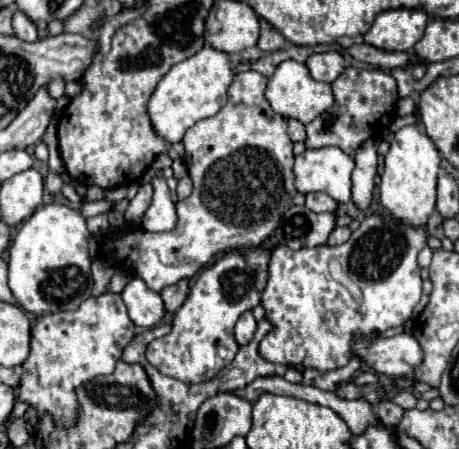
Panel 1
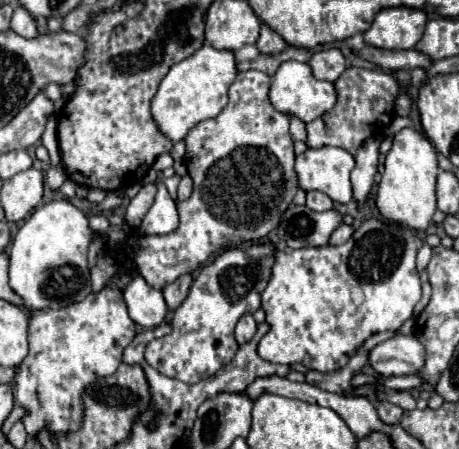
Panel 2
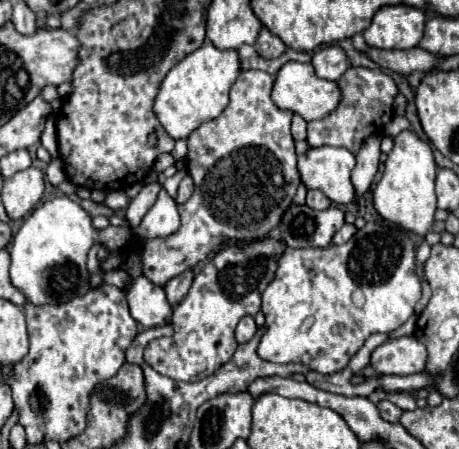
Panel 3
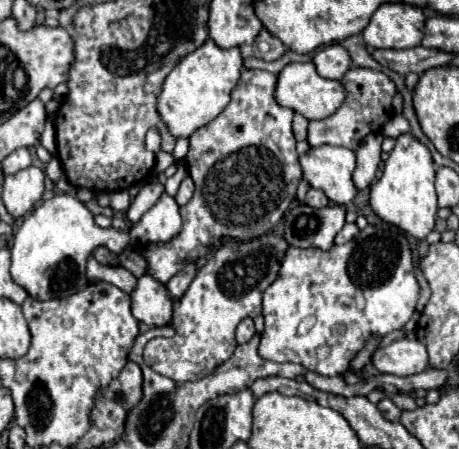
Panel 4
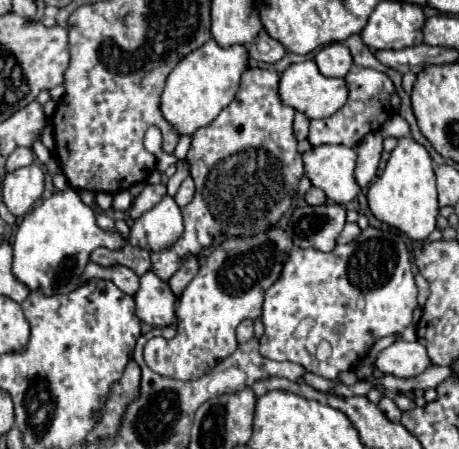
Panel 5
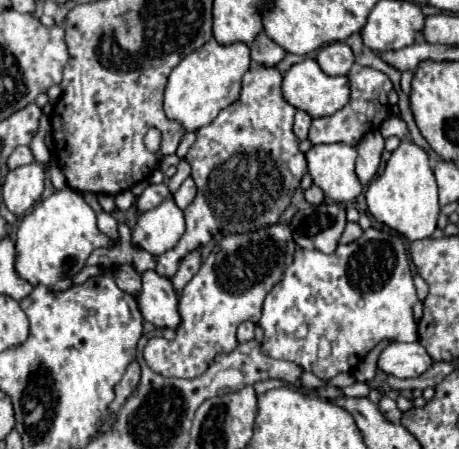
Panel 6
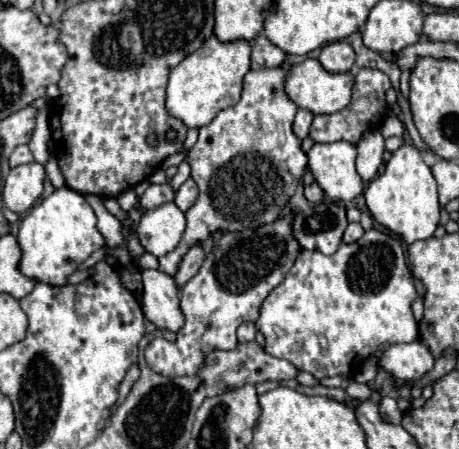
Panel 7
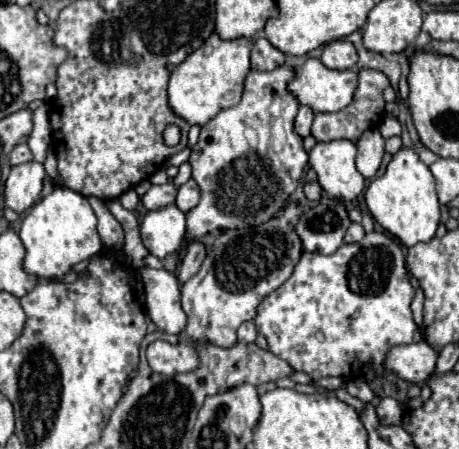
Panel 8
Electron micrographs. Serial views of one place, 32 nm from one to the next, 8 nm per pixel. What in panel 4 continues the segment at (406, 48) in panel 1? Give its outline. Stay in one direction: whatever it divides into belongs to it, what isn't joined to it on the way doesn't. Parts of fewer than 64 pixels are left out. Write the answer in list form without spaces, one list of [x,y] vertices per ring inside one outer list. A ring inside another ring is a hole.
[[[382,4],[362,32],[370,48],[414,48],[422,40],[424,12],[408,4]]]

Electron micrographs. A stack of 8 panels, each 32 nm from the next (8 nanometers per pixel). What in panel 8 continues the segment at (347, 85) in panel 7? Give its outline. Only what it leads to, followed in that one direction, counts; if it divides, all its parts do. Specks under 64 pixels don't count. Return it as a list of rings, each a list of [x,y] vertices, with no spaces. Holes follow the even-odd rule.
[[[308,58],[302,66],[294,68],[294,78],[288,82],[288,92],[298,100],[302,106],[310,106],[314,112],[338,112],[346,108],[352,102],[356,90],[356,72],[344,70],[344,72],[332,72],[330,68],[324,68],[318,58]]]

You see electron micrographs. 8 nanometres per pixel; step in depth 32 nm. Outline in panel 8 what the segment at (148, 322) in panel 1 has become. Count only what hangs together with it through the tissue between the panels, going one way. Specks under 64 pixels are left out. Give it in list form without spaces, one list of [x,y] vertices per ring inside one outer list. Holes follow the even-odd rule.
[[[142,268],[144,282],[144,312],[164,332],[180,334],[186,324],[186,314],[180,306],[180,286],[174,274],[166,270]]]

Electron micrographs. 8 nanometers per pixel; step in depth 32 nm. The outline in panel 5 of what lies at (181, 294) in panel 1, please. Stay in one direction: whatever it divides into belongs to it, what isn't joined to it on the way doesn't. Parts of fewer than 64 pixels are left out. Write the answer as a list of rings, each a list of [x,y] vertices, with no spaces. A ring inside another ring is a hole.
[[[190,256],[182,264],[182,268],[168,280],[170,290],[174,292],[174,296],[180,296],[184,292],[184,288],[190,284],[190,280],[196,276],[196,272],[198,272],[198,258],[196,256]]]

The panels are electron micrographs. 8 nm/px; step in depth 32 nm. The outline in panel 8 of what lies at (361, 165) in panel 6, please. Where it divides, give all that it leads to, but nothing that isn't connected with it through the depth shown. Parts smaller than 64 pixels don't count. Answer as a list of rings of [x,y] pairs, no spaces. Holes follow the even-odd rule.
[[[372,128],[372,130],[364,132],[364,136],[358,140],[356,146],[358,146],[356,168],[366,180],[372,180],[376,176],[380,164],[382,164],[384,138],[376,128]]]

